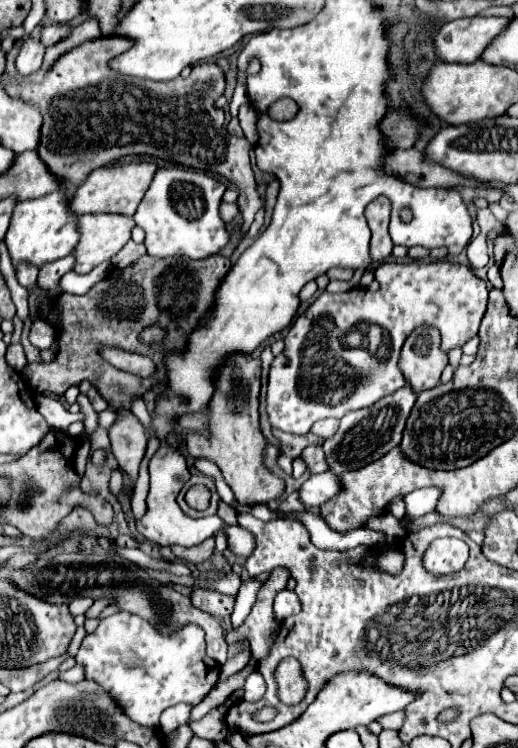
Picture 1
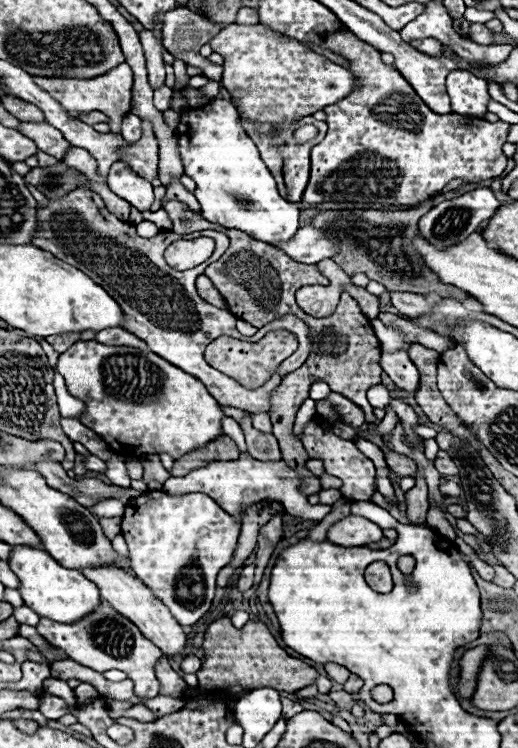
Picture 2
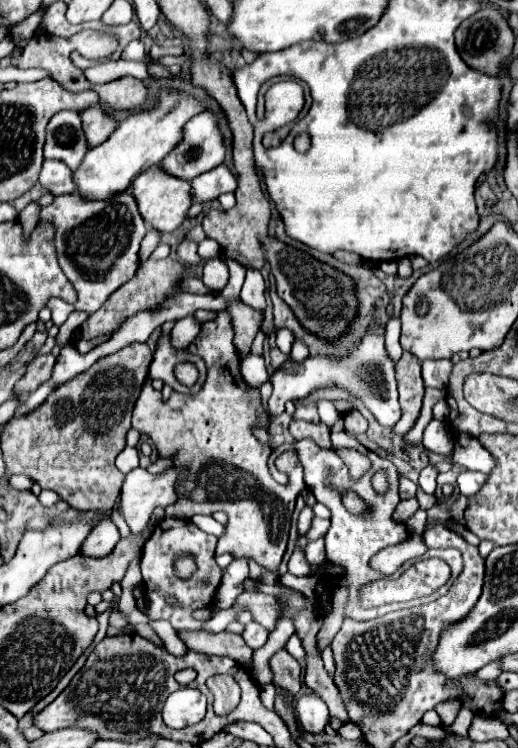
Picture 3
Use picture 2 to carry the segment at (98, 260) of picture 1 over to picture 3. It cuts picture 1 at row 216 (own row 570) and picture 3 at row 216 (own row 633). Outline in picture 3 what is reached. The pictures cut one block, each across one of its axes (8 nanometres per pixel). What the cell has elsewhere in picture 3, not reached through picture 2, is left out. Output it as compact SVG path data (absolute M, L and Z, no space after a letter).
M150 168L148 172L136 176L136 180L130 186L130 194L134 196L138 204L138 212L144 218L144 222L158 232L174 232L184 222L188 208L192 206L190 182L176 180L164 174L160 168Z

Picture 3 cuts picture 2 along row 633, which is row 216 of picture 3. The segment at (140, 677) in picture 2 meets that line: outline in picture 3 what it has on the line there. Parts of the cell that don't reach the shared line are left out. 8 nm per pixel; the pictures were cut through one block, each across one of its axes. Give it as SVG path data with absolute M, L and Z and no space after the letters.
M128 192L100 202L82 200L74 194L56 196L50 206L40 210L40 222L50 222L56 228L54 246L58 264L78 292L78 302L72 310L82 310L86 314L96 312L116 288L136 274L140 266L138 248L148 228Z

